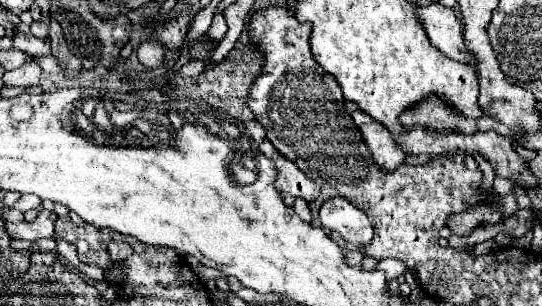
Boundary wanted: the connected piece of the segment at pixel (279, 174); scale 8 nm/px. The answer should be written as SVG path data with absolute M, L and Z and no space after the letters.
M264 138L260 142L260 152L266 154L274 166L276 166L276 190L282 194L290 194L290 196L300 196L306 202L312 202L320 196L320 188L308 180L300 168L296 168L296 164L292 164L292 160L288 160L286 156L282 156L280 152L276 152L276 148L272 146L272 142L268 138Z

